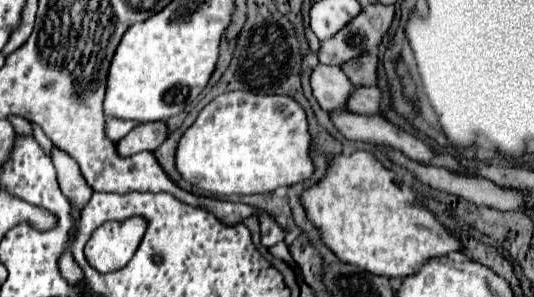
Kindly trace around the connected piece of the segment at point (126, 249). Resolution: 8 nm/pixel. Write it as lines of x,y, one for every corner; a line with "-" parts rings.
135,216
120,222
107,222
97,228
87,242
87,260
99,272
123,268
137,250
147,220

